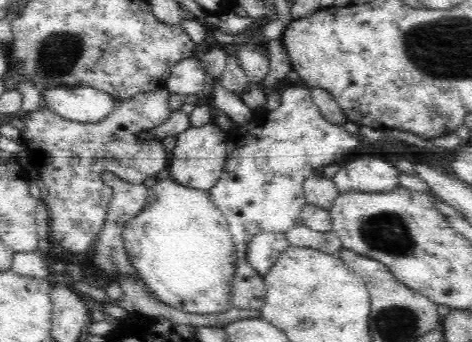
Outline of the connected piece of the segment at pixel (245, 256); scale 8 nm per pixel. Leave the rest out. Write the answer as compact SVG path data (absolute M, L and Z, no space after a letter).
M291 86L281 92L281 106L268 110L262 115L271 122L263 122L260 115L244 125L233 125L226 134L226 165L215 186L209 191L215 207L227 219L227 227L235 243L235 274L231 278L231 301L236 308L260 310L265 300L264 276L290 244L284 235L286 230L301 223L300 215L308 204L303 198L303 182L313 174L313 170L328 164L345 162L345 156L360 143L357 135L350 134L343 125L330 123L319 111L309 94L311 88Z

